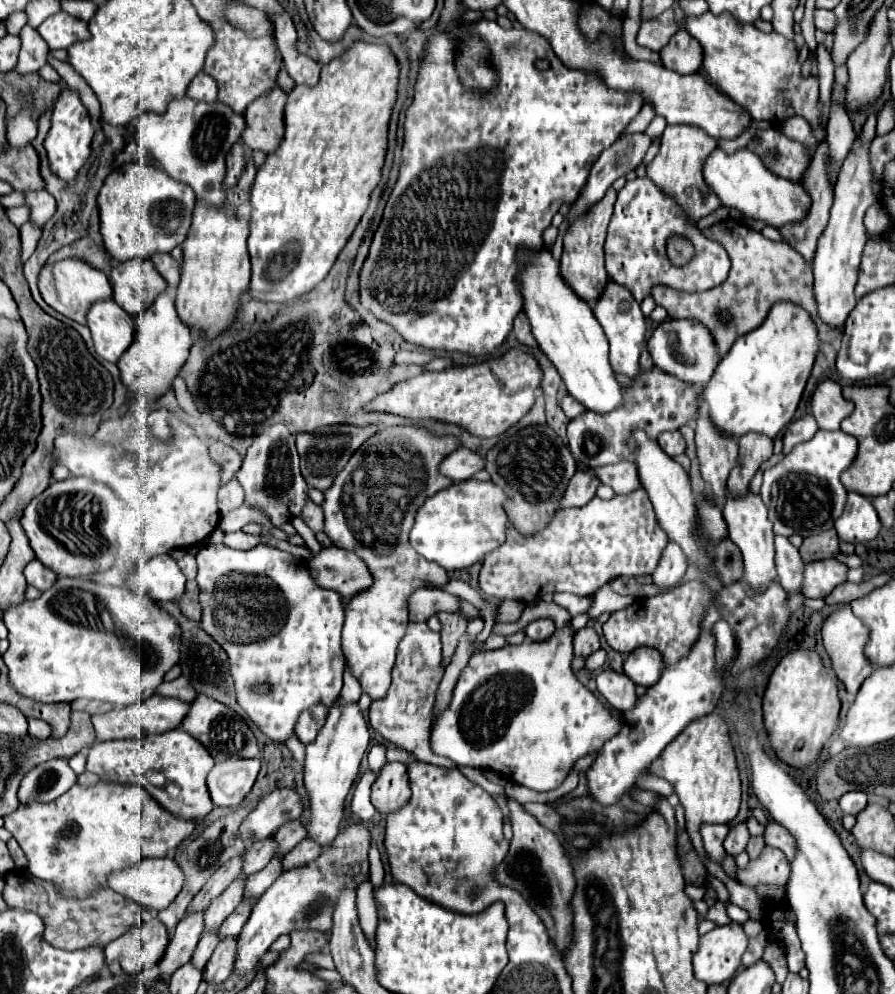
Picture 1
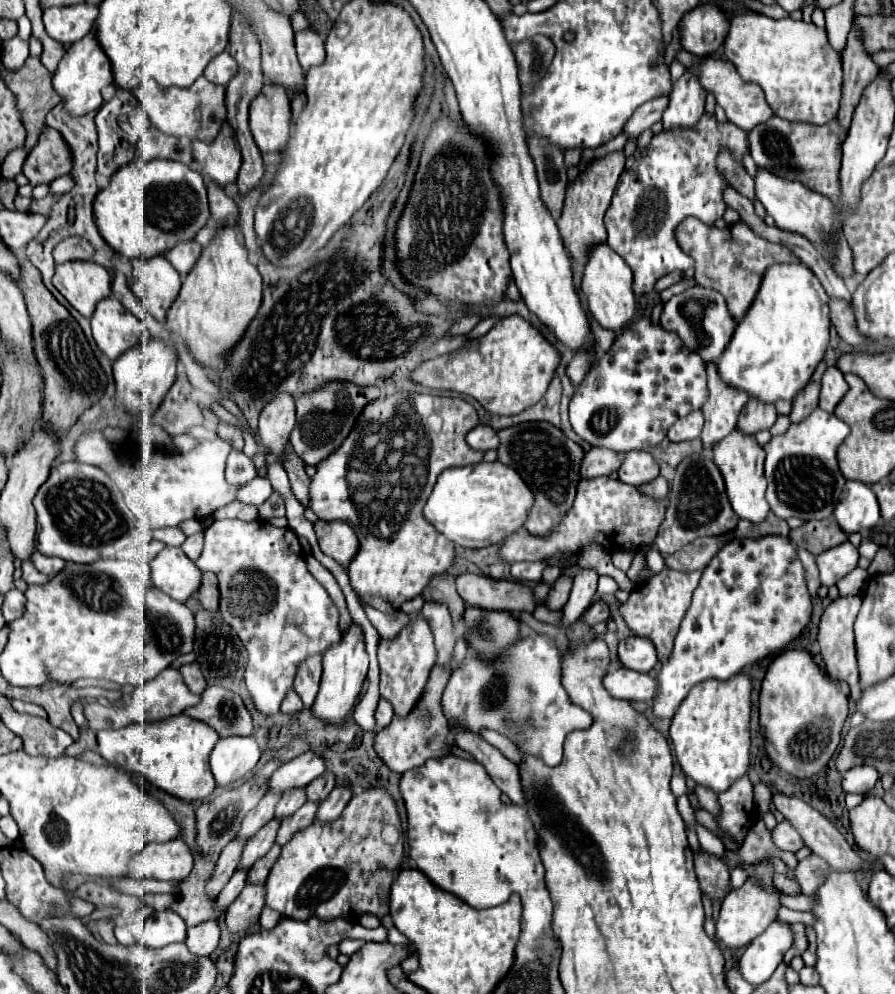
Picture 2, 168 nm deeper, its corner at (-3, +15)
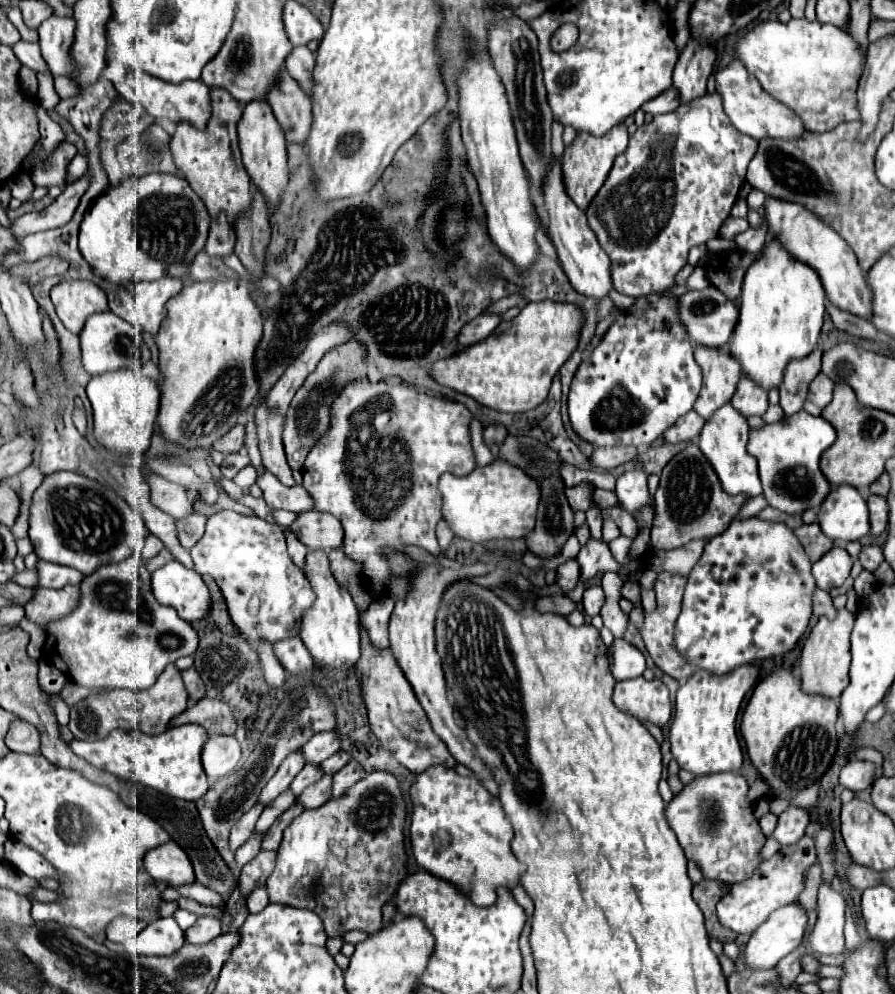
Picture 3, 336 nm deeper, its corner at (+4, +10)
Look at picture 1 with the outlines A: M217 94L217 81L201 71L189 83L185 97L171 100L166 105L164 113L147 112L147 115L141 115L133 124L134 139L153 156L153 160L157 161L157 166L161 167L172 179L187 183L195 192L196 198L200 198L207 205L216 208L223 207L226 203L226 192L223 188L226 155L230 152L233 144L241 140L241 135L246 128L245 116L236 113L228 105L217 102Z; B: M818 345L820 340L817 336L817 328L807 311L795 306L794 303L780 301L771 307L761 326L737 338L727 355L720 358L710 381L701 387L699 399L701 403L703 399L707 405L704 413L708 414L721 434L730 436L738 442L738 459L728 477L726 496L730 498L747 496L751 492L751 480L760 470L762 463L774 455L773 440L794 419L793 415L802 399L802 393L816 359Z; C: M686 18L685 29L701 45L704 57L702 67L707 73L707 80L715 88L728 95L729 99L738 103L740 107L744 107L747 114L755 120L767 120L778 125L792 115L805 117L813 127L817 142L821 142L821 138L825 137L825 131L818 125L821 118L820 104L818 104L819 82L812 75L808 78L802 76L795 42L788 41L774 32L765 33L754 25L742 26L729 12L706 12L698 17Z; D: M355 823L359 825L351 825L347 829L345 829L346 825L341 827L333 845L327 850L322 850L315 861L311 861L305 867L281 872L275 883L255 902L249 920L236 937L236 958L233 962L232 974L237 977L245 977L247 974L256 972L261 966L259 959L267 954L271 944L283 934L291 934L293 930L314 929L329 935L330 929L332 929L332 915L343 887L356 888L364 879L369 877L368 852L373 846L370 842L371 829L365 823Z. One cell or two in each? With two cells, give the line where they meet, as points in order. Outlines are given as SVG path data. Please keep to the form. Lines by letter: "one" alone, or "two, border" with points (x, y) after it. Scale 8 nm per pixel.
A: two, border (185, 96), (204, 102), (216, 102)
B: two, border (772, 440), (764, 434), (751, 431), (745, 433), (737, 441)
C: one
D: one

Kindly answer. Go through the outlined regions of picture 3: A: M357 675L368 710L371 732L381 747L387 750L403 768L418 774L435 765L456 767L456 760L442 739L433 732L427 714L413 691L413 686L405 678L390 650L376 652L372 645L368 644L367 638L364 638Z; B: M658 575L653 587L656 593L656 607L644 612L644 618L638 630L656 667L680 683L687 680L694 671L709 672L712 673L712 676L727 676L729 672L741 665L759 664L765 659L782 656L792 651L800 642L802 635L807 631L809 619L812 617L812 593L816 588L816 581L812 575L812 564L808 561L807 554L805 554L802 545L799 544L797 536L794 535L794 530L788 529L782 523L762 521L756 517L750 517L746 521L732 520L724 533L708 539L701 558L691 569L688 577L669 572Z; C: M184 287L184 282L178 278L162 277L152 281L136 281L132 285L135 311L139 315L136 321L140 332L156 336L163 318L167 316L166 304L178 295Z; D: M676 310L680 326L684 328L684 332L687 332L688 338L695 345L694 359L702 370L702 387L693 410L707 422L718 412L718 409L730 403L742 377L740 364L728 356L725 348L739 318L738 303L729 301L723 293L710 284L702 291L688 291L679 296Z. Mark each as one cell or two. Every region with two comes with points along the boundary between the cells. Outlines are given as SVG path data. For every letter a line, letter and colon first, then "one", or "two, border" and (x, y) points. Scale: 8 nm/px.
A: one
B: two, border (688, 577), (682, 596), (680, 612), (674, 622), (673, 644), (676, 651), (695, 670)
C: one
D: two, border (695, 345), (699, 344), (702, 347), (710, 348), (724, 347)

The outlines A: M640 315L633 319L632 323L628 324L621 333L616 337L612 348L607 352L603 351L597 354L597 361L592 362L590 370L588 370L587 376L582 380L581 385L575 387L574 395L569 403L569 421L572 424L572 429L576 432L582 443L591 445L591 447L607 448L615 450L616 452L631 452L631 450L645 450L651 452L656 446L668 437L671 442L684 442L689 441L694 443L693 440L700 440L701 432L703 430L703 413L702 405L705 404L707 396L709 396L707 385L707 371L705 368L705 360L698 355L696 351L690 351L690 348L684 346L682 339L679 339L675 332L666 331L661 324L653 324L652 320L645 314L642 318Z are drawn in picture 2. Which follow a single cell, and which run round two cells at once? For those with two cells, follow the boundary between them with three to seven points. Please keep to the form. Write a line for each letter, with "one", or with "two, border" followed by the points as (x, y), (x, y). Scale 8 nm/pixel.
A: two, border (700, 409), (693, 409), (680, 417), (667, 430), (667, 436)

